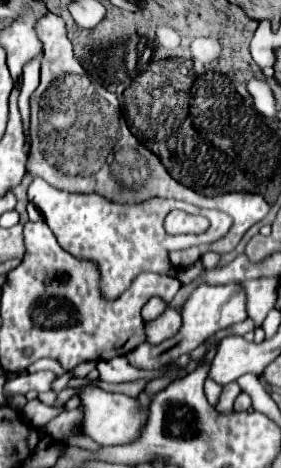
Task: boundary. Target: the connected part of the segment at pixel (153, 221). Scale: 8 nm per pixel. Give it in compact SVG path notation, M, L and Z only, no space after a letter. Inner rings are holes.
M33 177L33 182L28 189L28 198L43 215L45 223L53 231L61 247L69 251L75 259L95 261L99 269L99 289L103 299L119 297L131 281L143 273L159 273L159 275L175 275L175 267L169 261L169 253L177 249L189 249L195 245L205 245L219 241L231 229L231 217L217 209L199 209L185 201L177 199L159 199L151 197L143 203L123 205L107 201L95 193L67 193L51 187L41 177ZM173 209L181 209L193 215L205 215L211 221L211 227L201 235L175 235L167 237L163 229L165 215Z

